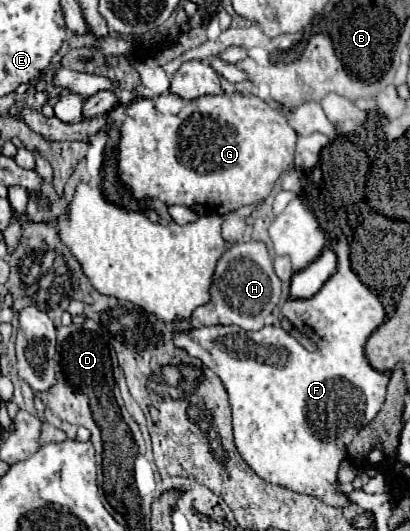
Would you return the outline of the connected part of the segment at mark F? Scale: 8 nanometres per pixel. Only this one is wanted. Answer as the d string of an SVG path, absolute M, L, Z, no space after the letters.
M340 240L334 247L336 272L324 282L320 292L314 298L290 298L282 308L282 314L294 328L306 332L316 342L318 352L308 352L282 326L264 326L258 332L244 332L242 328L222 324L198 326L174 332L174 344L190 356L200 358L222 380L230 398L236 448L260 478L300 494L316 496L324 500L324 504L344 508L350 506L352 500L342 492L338 482L340 462L346 458L344 452L362 422L370 422L378 414L386 396L388 374L374 370L364 356L366 338L384 322L386 312L380 300L352 272L348 242Z

